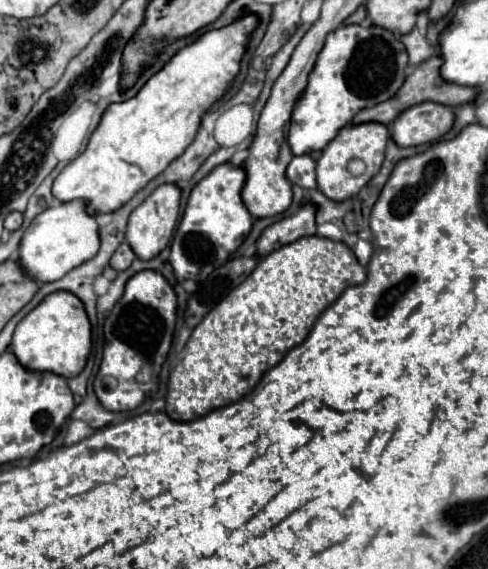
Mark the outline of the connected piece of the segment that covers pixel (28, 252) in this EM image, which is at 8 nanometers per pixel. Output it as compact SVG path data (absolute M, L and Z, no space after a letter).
M86 200L58 202L34 218L34 222L26 228L22 236L18 258L28 276L38 282L52 282L62 278L72 268L84 264L84 260L96 256L100 248L100 228L96 216L90 214L86 208Z

